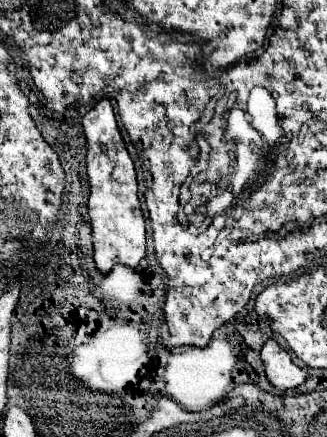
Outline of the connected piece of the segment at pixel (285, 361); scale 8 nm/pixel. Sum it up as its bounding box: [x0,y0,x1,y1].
[260,339,308,391]

